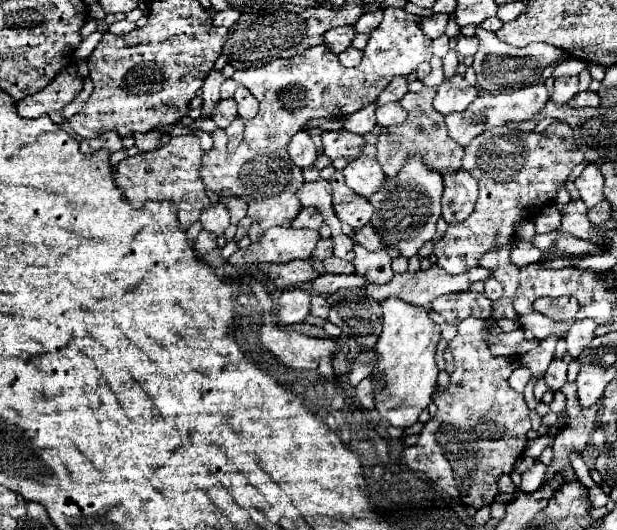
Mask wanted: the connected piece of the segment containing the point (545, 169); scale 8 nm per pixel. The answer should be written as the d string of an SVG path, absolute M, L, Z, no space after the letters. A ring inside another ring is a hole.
M513 126L485 130L475 136L465 148L463 168L479 182L477 204L467 220L461 224L449 224L445 236L435 242L433 254L437 256L437 266L451 274L477 268L487 252L503 248L513 240L513 226L517 222L535 218L545 206L555 202L557 190L581 162L583 152L573 148L573 138L563 140L557 136L523 132Z

